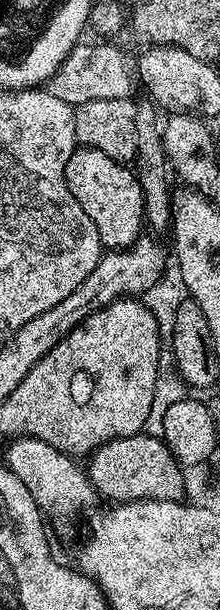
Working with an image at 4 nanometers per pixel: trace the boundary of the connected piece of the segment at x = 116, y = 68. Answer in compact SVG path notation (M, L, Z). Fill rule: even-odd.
M78 44L68 53L58 72L54 72L54 76L48 79L46 89L73 108L90 100L132 98L132 89L136 86L136 70L131 60L116 46L84 45Z

